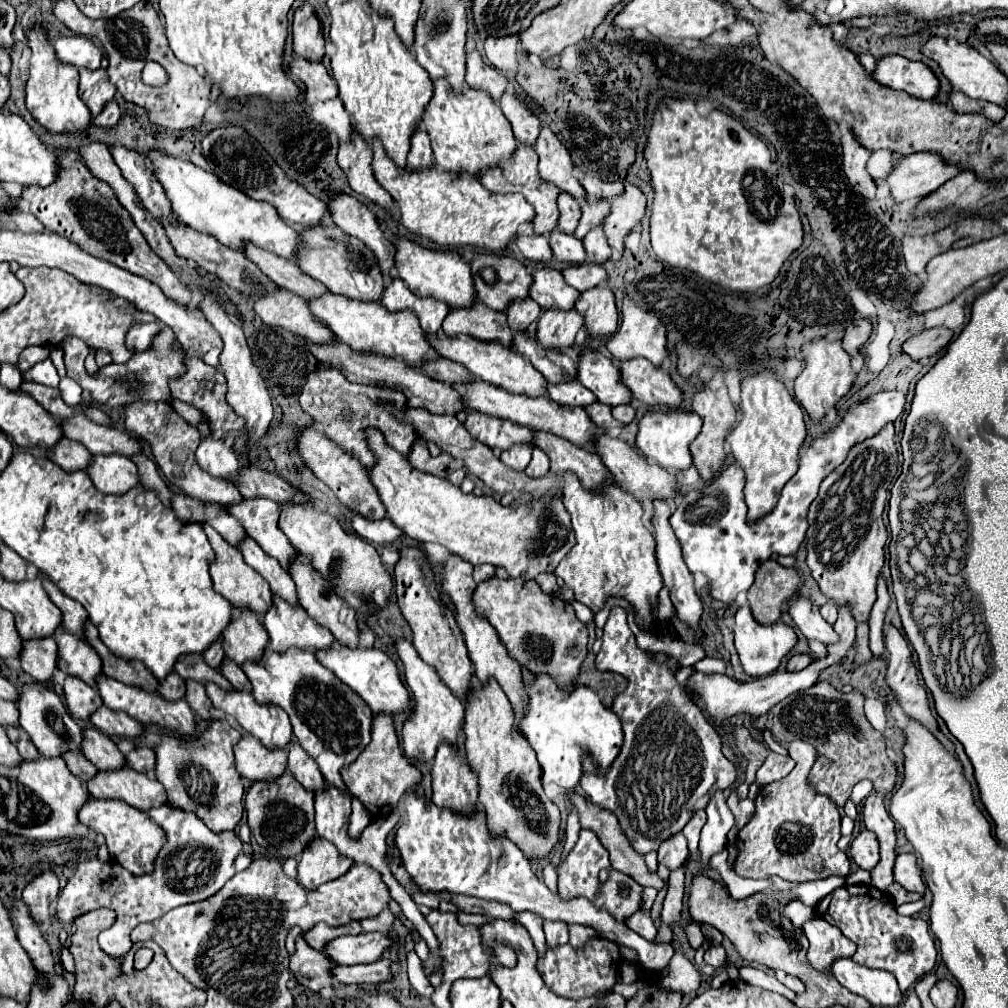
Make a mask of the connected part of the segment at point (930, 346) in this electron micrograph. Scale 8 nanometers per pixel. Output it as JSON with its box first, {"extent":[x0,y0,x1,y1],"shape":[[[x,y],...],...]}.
{"extent":[903,327,953,361],"shape":[[[933,327],[933,329],[925,329],[919,335],[911,337],[909,341],[905,341],[903,351],[913,357],[915,361],[923,359],[923,357],[933,357],[937,355],[941,349],[945,349],[953,339],[953,331],[947,327]]]}

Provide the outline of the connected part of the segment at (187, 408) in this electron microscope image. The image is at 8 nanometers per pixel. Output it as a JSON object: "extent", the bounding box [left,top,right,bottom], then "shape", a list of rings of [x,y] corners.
{"extent":[171,399,211,437],"shape":[[[173,399],[171,405],[173,405],[173,409],[175,409],[189,425],[193,425],[193,427],[199,429],[201,437],[211,435],[211,431],[207,431],[207,423],[203,423],[203,415],[199,415],[199,411],[195,411],[195,407],[191,407],[191,405],[187,405],[187,403],[179,401],[179,399]]]}

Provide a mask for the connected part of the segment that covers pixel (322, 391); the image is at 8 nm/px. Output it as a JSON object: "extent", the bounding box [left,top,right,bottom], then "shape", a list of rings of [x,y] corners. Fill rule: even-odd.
{"extent":[299,369,417,467],"shape":[[[317,369],[309,375],[305,389],[301,391],[299,403],[301,403],[303,411],[307,411],[313,419],[317,419],[319,427],[323,429],[323,433],[331,441],[335,441],[349,455],[359,459],[365,467],[371,467],[375,463],[375,457],[367,449],[367,443],[365,443],[365,437],[363,437],[363,427],[369,427],[369,425],[379,427],[379,431],[383,431],[387,443],[393,445],[403,455],[407,455],[411,451],[411,445],[417,439],[415,431],[409,425],[399,423],[395,417],[391,417],[387,411],[383,411],[381,407],[375,405],[381,399],[389,399],[399,407],[403,407],[407,403],[407,399],[399,391],[389,391],[385,387],[355,385],[355,383],[349,383],[337,369]]]}

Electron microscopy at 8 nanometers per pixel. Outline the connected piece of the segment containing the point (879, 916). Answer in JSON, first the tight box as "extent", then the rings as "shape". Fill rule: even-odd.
{"extent":[815,885,937,991],"shape":[[[871,885],[839,887],[817,903],[815,913],[827,919],[831,925],[839,927],[845,937],[855,941],[857,945],[857,953],[853,955],[855,963],[893,973],[901,991],[909,989],[925,973],[931,973],[935,965],[937,949],[933,937],[929,935],[929,925],[919,917],[899,915],[891,903],[891,897]],[[911,971],[913,975],[907,975]]]}

